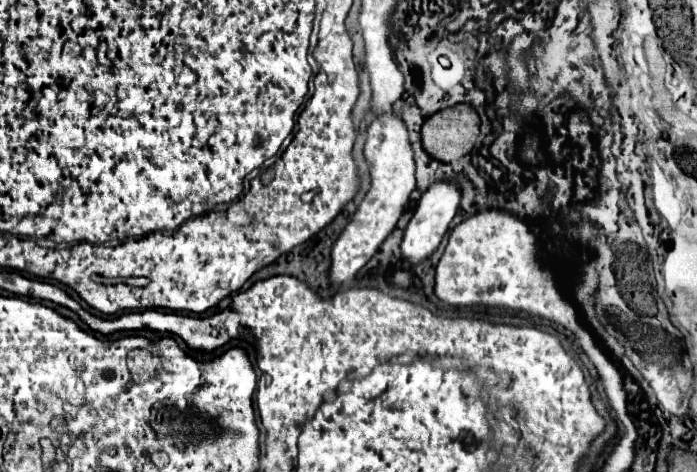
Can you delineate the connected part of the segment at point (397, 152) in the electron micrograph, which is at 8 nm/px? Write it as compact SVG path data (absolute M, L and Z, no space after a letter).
M388 111L370 123L364 153L370 163L372 187L332 247L330 283L348 283L354 279L356 271L368 263L368 259L378 251L382 241L392 233L394 225L404 213L404 205L408 203L410 193L416 187L414 151L408 139L408 129L404 125L404 119L394 111Z

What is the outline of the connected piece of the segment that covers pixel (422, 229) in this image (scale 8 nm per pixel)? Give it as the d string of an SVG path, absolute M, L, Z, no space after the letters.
M438 181L432 183L424 195L420 197L418 209L412 215L406 231L404 231L404 241L402 241L402 257L410 263L420 263L426 257L430 257L430 253L440 245L444 233L448 231L450 221L454 219L456 211L460 205L460 187L452 181Z

